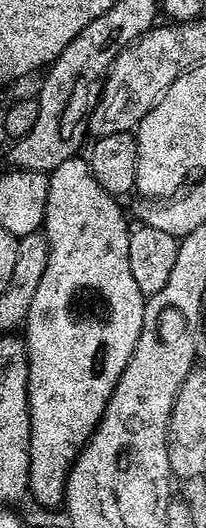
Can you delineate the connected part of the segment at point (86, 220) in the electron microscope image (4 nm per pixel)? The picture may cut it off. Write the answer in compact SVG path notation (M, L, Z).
M76 156L65 160L65 164L57 164L49 172L47 180L49 184L49 196L47 207L43 217L42 233L47 235L49 244L49 264L45 268L45 276L41 276L41 284L37 284L37 292L33 296L33 304L29 304L27 321L25 323L25 341L27 343L27 355L29 356L29 420L31 421L31 459L29 460L29 494L36 498L43 506L60 505L63 502L63 493L67 487L67 477L75 457L82 450L84 444L91 439L91 432L98 426L105 408L109 404L109 396L113 396L113 388L117 380L121 380L121 372L129 364L133 356L133 348L137 348L137 336L141 336L141 324L143 323L143 304L145 296L141 288L133 281L133 272L129 272L129 240L131 230L123 219L123 210L118 206L116 195L105 192L101 184L91 174L91 163L86 157Z

